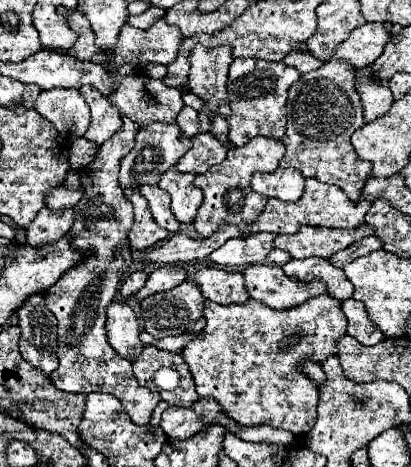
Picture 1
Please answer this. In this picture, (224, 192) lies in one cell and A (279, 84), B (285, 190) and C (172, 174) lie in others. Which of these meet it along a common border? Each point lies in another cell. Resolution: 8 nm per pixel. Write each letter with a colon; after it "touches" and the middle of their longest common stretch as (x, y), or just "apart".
A: touches (254, 137)
B: touches (251, 181)
C: touches (202, 197)

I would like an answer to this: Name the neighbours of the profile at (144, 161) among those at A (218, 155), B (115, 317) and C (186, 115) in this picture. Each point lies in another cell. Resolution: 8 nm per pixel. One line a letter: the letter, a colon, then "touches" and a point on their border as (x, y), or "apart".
A: touches (185, 152)
B: apart
C: touches (182, 131)

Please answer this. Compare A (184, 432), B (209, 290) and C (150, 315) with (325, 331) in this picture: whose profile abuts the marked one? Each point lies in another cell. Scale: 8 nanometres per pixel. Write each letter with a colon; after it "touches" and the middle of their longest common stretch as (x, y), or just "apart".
A: touches (221, 408)
B: touches (226, 304)
C: touches (203, 308)

